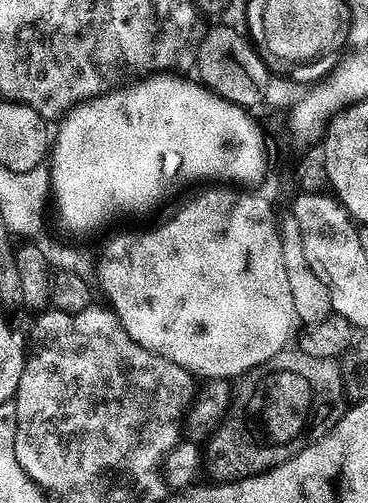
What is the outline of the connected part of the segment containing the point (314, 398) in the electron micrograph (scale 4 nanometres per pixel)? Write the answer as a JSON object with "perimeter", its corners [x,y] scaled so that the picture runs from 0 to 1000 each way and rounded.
{"perimeter":[[[813,696],[747,704],[747,712],[726,712],[726,720],[641,750],[622,781],[622,811],[552,883],[554,944],[560,938],[571,956],[625,962],[734,938],[747,926],[813,903],[813,895],[845,887],[845,879],[878,871],[878,863],[897,859],[910,839],[921,839],[940,809],[943,791],[932,781],[927,734],[916,716],[845,712],[845,704],[823,704]]]}

